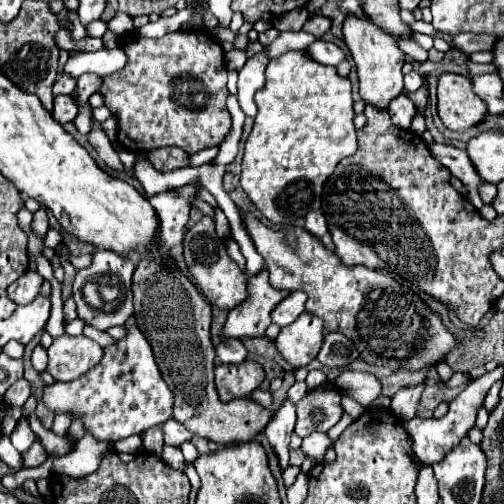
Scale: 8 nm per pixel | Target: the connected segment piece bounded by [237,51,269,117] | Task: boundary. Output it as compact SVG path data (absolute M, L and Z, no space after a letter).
M265 51L253 55L247 59L247 63L243 65L243 69L239 71L239 105L245 111L247 117L255 117L257 115L257 105L253 95L263 87L265 83L265 67L269 63L269 55Z

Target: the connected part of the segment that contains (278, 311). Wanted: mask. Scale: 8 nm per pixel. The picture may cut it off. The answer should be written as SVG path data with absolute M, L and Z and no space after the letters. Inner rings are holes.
M293 291L289 297L285 297L281 301L279 307L273 309L273 313L271 313L273 323L277 323L279 327L291 325L305 311L305 301L307 301L307 293Z

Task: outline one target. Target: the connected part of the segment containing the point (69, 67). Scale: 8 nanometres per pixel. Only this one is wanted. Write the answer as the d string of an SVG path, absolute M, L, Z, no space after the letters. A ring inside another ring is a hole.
M115 47L111 51L101 49L95 53L69 55L63 71L73 79L77 79L83 73L97 73L99 77L103 77L107 73L123 69L123 65L125 65L125 53L121 47Z

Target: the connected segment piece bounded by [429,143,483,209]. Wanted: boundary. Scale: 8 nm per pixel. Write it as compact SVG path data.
M433 143L429 145L431 153L435 159L439 159L439 163L447 165L447 169L463 183L469 187L469 201L479 209L481 201L479 201L479 187L483 185L483 179L479 177L475 165L471 163L469 155L457 147L451 147L451 145L439 145L439 143Z

